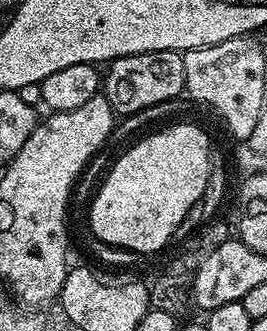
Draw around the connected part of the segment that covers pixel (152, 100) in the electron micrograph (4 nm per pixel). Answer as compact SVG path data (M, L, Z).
M157 50L145 54L129 54L110 61L101 80L101 92L107 97L116 117L123 118L135 116L146 108L155 108L174 96L183 96L185 82L185 62L182 55L169 50Z

